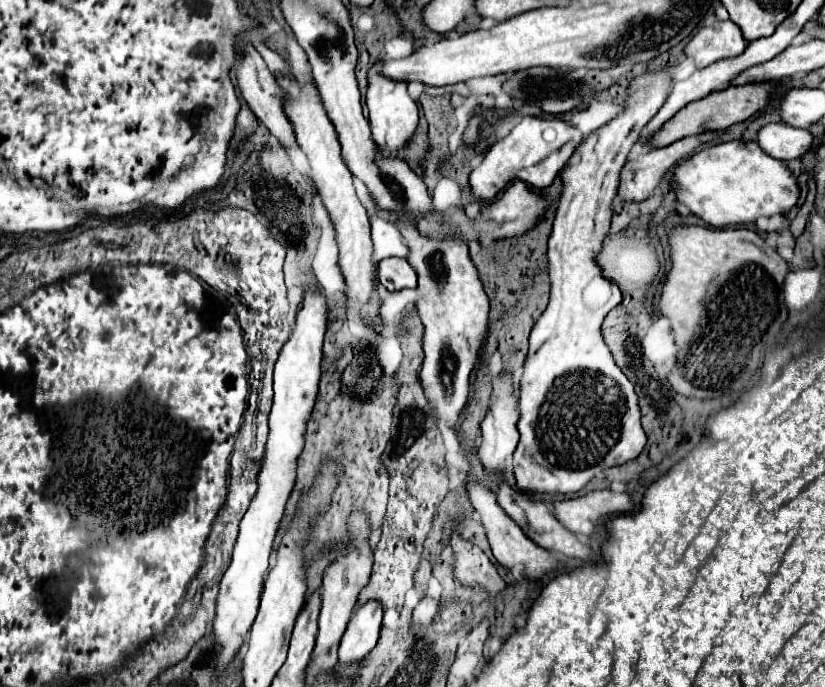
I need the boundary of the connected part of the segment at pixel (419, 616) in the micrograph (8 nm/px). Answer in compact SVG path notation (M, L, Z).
M422 597L422 601L418 603L418 607L414 609L414 615L412 615L412 619L414 619L414 625L416 627L420 627L420 625L428 625L430 621L432 621L432 617L436 615L436 611L438 611L438 603L432 599L432 597Z

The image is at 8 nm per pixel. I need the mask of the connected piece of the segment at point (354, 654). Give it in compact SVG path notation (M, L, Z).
M368 601L360 605L352 615L346 633L342 635L338 657L340 663L356 663L364 659L376 645L382 625L382 605L380 601Z

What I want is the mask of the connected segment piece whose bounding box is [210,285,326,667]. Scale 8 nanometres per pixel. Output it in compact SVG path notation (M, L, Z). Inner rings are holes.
M312 285L312 289L306 293L304 307L296 315L294 331L286 341L284 349L280 351L280 359L274 369L274 405L270 411L270 433L266 441L266 451L258 473L258 491L246 515L240 521L240 535L234 545L232 563L222 577L216 617L210 623L220 651L220 659L218 659L220 667L226 667L230 659L236 655L238 647L242 647L246 633L250 631L252 621L258 613L264 575L268 571L268 561L272 551L272 541L276 537L286 501L296 481L296 459L304 449L306 423L318 395L324 333L326 333L326 301L320 295L318 287Z

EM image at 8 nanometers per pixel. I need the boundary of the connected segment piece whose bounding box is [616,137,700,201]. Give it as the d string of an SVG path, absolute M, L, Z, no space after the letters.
M698 137L680 139L668 147L652 149L636 159L628 159L620 171L618 193L622 201L644 201L654 195L660 179L680 159L690 155L700 145Z

